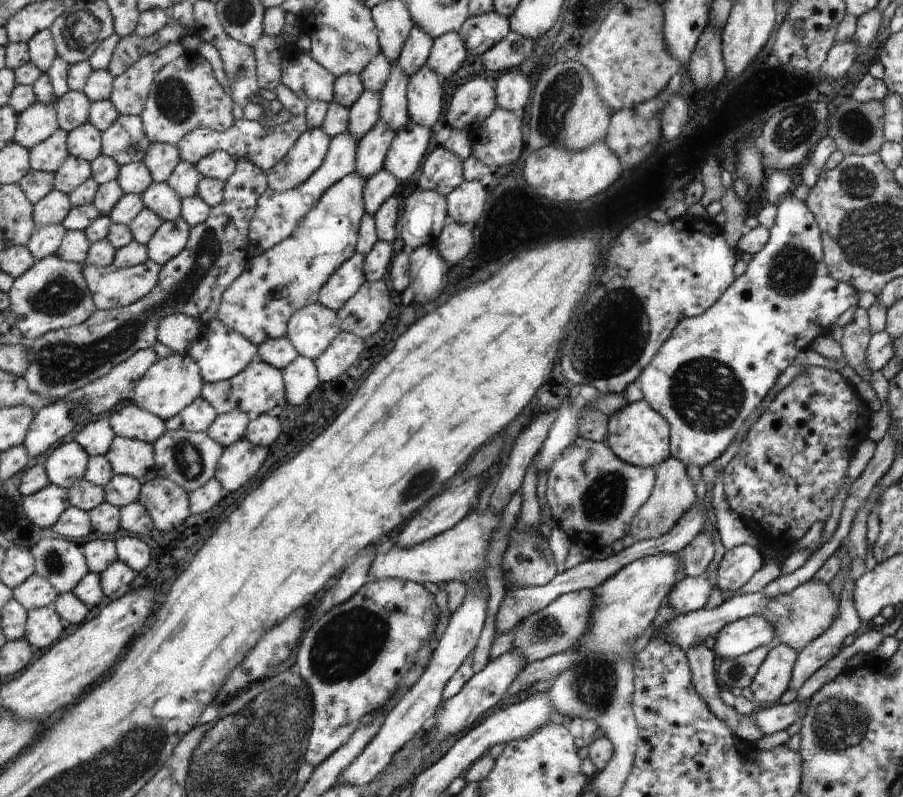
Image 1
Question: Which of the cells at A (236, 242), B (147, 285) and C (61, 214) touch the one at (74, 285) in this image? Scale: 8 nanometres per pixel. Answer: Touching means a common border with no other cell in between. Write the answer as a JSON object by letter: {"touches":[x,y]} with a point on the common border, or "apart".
{"A":{"touches":[64,327]},"B":{"touches":[89,287]},"C":"apart"}

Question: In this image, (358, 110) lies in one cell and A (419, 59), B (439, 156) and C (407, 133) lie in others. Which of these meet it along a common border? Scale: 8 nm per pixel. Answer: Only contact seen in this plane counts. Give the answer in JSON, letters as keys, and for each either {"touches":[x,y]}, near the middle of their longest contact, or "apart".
{"A":"apart","B":"apart","C":"apart"}

